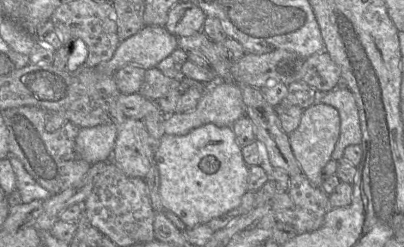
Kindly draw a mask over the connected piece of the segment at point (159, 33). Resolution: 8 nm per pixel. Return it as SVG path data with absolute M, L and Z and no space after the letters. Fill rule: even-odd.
M145 26L120 42L114 56L95 68L107 75L113 75L126 65L140 66L145 70L154 68L178 48L177 40L163 26Z

